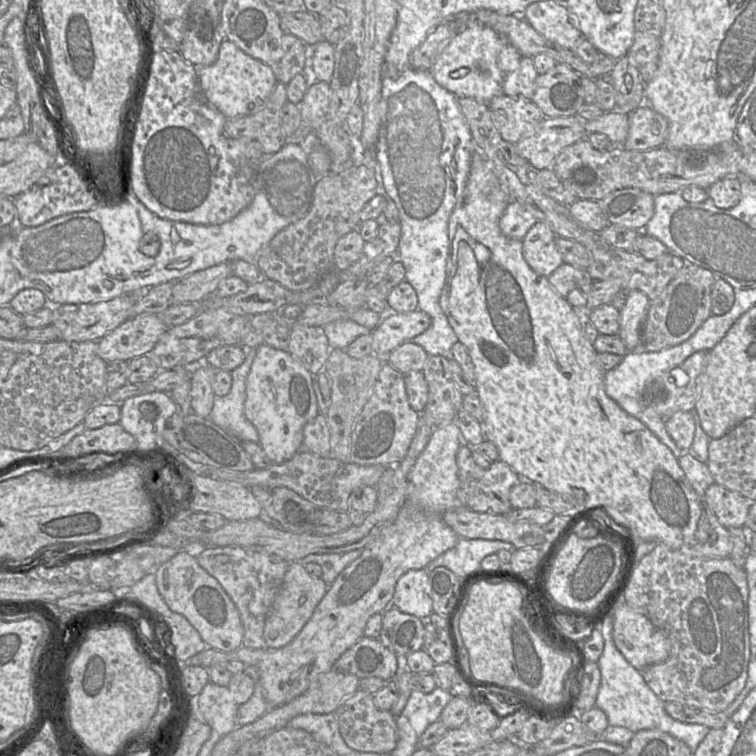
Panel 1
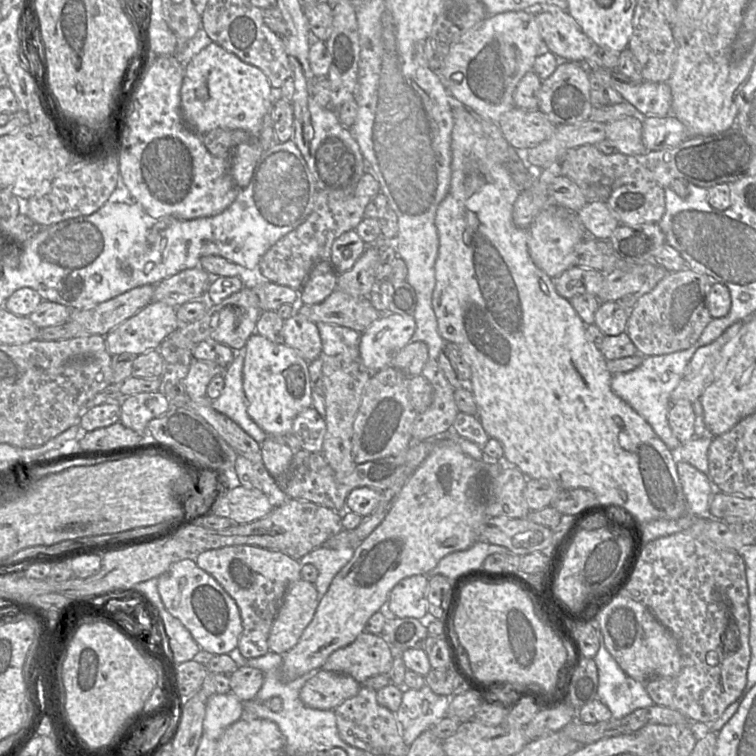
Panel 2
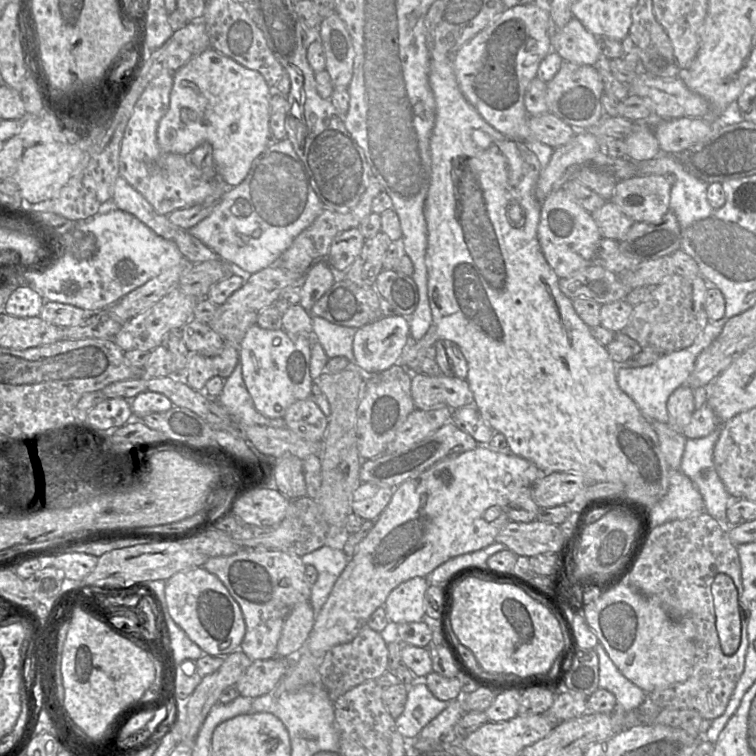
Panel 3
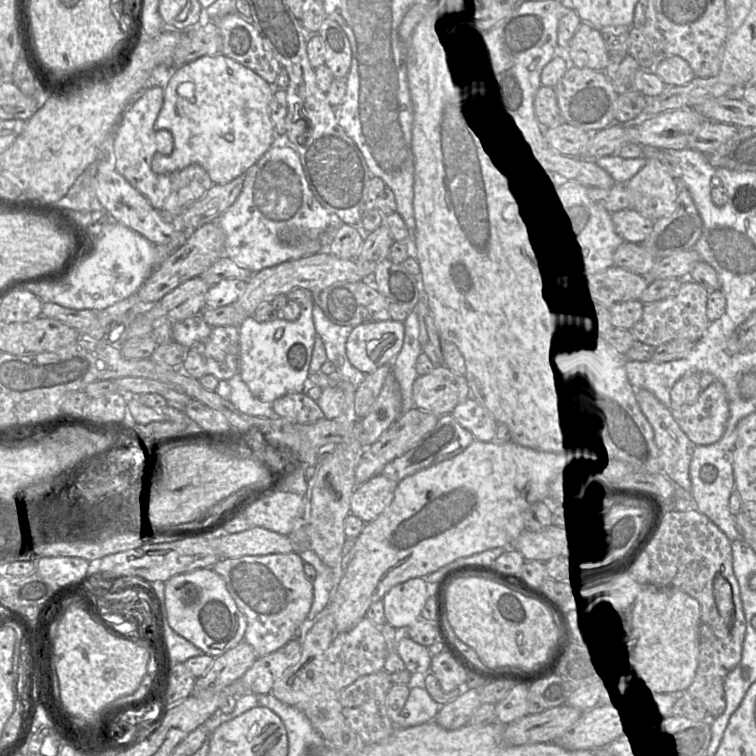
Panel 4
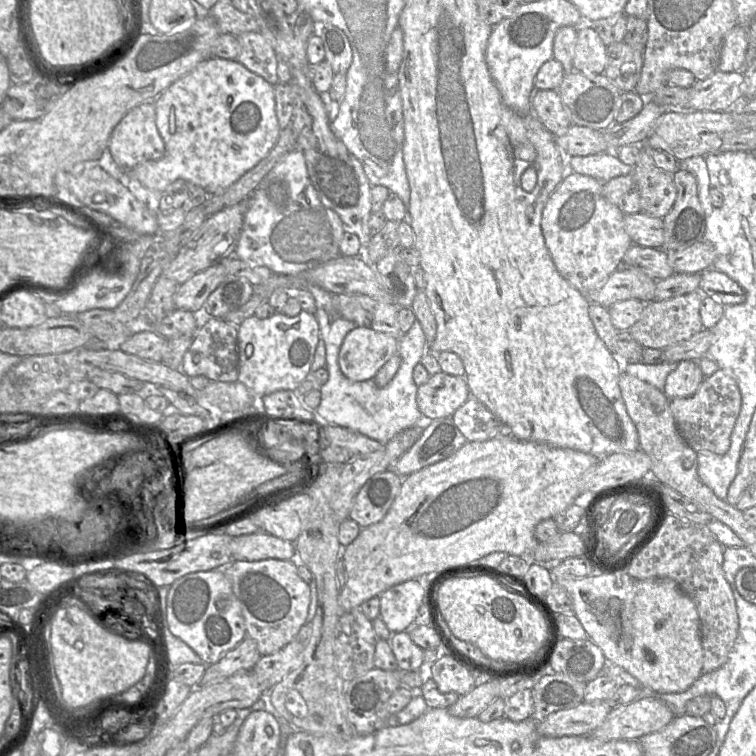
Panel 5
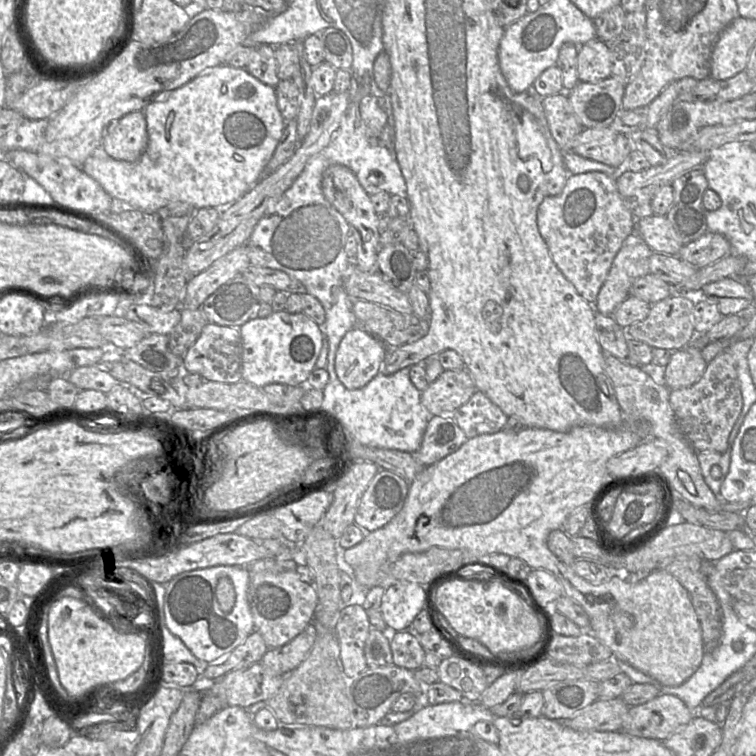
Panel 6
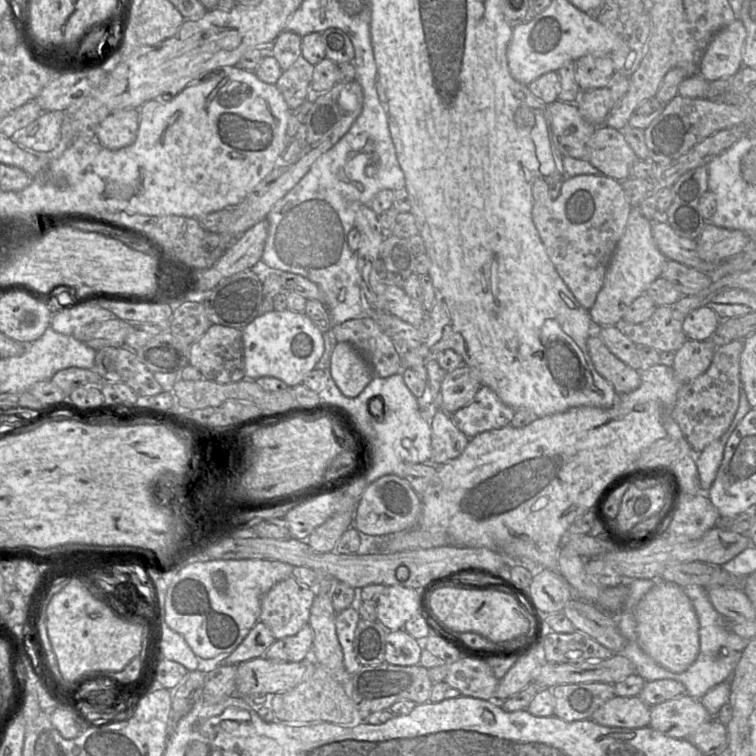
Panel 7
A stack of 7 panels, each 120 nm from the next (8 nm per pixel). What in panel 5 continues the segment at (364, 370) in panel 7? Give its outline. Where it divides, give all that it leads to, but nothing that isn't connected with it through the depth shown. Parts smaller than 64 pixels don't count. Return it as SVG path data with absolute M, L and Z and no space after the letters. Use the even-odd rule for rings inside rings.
M366 327L352 329L344 338L338 355L343 375L352 382L373 379L395 354L399 339Z

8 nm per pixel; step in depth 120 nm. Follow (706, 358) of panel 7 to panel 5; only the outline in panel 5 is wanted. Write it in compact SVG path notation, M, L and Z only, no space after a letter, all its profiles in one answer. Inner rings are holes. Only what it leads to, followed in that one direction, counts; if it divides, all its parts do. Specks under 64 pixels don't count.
M681 361L667 376L663 391L669 399L690 397L697 392L704 378L698 361Z

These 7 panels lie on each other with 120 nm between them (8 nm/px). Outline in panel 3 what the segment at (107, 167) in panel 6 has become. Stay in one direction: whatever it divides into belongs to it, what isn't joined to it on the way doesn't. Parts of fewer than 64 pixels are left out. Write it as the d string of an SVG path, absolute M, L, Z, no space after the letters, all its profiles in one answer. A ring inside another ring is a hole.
M209 47L174 72L170 105L158 124L157 143L165 152L188 156L198 145L209 142L213 148L214 169L218 178L225 186L235 187L245 179L253 160L272 139L269 126L270 99L269 86L259 72Z

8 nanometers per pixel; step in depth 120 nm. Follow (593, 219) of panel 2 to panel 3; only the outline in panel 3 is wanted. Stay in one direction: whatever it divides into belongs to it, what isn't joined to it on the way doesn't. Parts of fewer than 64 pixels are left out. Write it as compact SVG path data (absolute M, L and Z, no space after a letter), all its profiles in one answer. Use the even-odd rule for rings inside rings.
M612 201L591 213L602 238L620 241L631 228L634 221L627 217Z

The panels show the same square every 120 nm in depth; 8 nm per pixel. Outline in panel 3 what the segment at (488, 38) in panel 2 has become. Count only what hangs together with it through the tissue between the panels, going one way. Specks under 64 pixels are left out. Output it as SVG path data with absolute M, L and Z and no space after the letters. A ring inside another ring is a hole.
M534 3L506 8L487 27L466 42L453 56L452 64L460 91L480 116L495 130L512 139L531 139L529 115L524 96L530 82L536 78L541 61L552 50L552 20L547 10Z

